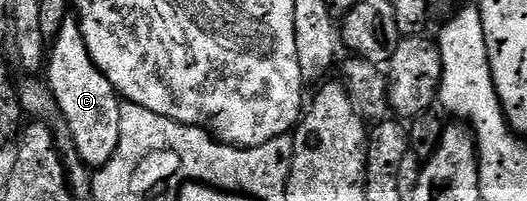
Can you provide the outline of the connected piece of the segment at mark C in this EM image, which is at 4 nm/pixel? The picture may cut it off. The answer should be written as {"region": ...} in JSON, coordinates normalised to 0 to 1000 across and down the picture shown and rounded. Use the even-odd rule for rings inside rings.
{"region":[[[125,100],[118,149],[97,209],[89,269],[89,403],[93,453],[104,478],[108,542],[131,622],[142,736],[171,836],[190,836],[218,776],[226,716],[226,577],[233,522],[218,433],[173,299],[165,219],[154,189],[154,139],[144,104]]]}

